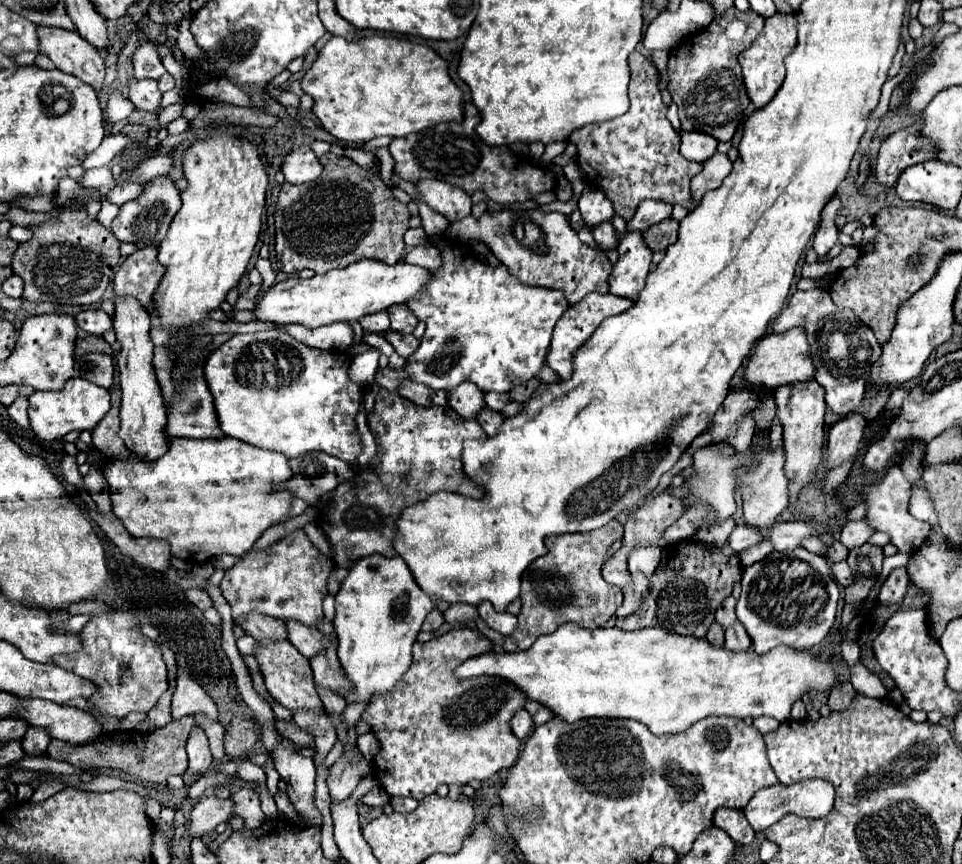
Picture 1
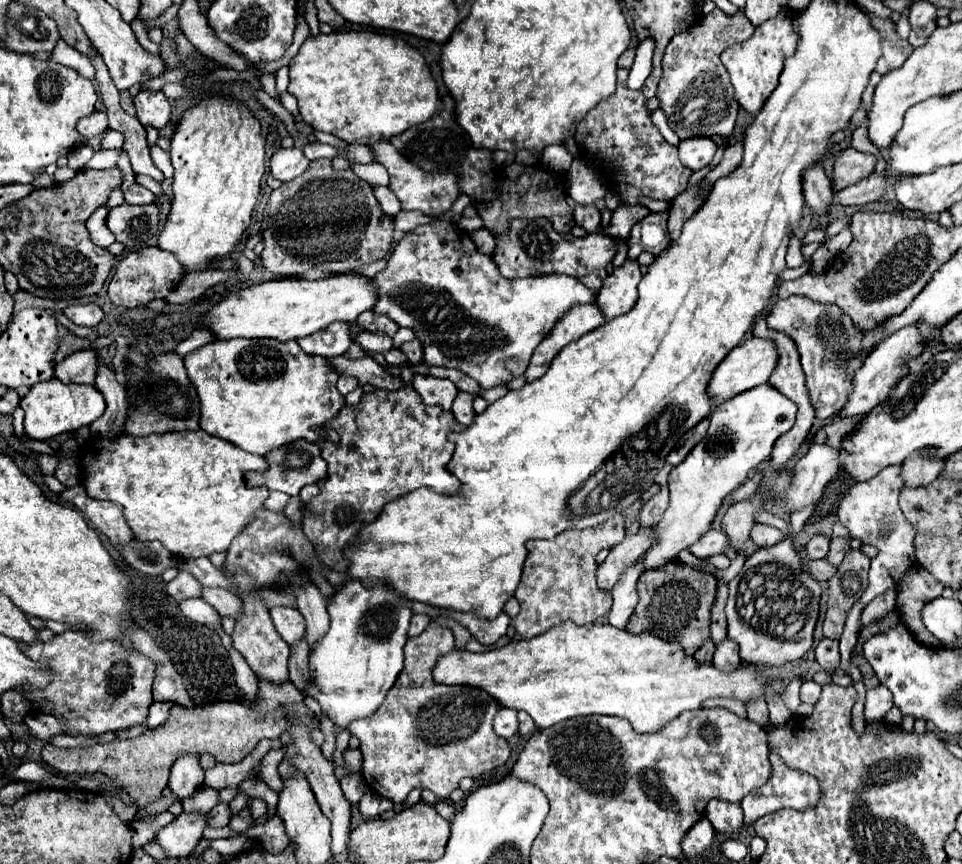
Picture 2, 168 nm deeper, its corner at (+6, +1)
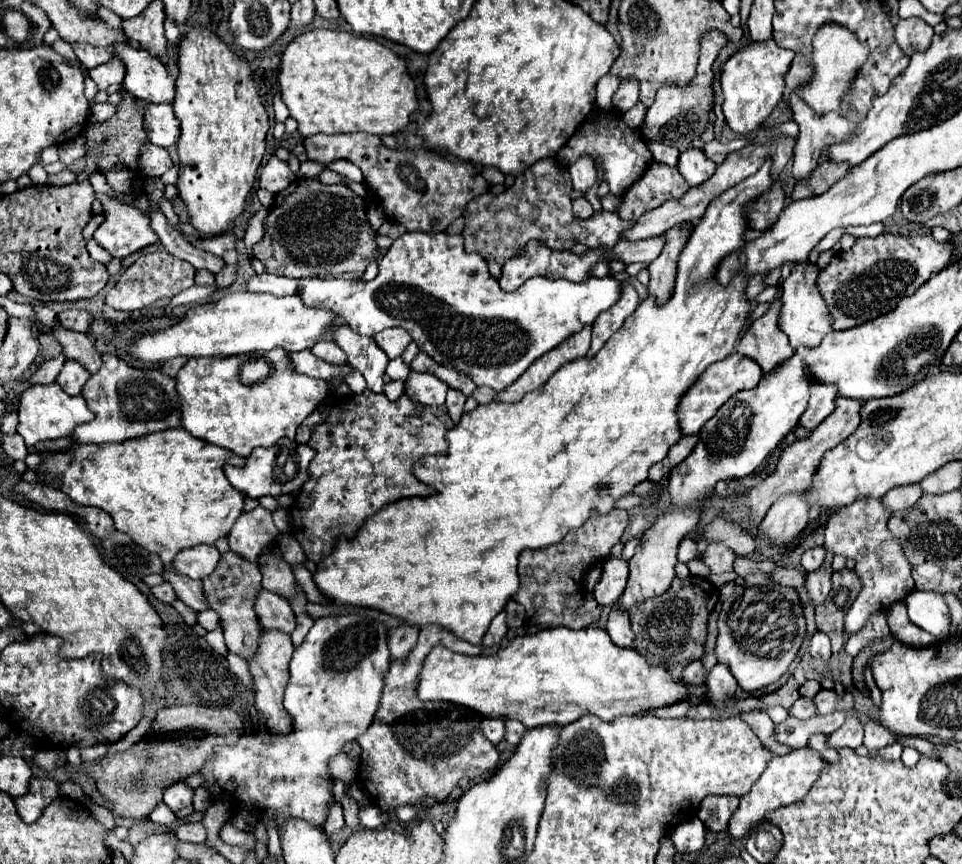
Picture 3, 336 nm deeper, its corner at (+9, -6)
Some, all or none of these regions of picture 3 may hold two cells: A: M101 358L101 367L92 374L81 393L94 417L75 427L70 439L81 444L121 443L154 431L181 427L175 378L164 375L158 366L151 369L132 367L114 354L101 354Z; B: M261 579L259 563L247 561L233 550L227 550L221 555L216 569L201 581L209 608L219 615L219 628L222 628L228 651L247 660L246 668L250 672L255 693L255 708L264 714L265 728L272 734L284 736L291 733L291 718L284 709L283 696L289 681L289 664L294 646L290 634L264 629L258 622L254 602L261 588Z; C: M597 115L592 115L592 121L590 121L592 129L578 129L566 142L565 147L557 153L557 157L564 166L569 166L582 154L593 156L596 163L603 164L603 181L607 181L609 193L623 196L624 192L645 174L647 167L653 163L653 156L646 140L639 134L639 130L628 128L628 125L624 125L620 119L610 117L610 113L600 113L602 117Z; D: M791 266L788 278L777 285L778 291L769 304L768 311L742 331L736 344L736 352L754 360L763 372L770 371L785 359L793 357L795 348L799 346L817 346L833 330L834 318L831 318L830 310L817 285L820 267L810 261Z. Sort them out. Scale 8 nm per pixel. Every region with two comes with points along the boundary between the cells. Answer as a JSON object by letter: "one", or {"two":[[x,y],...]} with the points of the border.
{"A":"one","B":{"two":[[261,627],[257,646],[247,660]]},"C":"one","D":{"two":[[780,283],[782,306],[779,312],[778,324],[789,343],[795,347]]}}

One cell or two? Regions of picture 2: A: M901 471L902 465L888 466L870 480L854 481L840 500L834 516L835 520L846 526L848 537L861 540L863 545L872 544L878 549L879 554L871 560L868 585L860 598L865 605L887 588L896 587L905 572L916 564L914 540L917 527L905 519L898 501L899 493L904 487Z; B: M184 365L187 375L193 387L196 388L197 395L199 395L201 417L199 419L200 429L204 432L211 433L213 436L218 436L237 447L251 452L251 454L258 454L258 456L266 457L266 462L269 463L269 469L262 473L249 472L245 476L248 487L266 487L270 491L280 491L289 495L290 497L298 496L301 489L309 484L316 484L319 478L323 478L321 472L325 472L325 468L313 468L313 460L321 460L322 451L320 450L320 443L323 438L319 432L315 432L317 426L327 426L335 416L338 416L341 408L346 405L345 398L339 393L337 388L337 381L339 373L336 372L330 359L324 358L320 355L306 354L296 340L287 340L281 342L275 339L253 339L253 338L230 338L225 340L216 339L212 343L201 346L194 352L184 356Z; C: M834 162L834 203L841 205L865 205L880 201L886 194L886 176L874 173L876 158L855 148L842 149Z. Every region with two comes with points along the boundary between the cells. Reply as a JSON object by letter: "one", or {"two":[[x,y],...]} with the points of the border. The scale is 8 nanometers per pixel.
{"A":"one","B":{"two":[[317,443],[301,438],[272,450],[265,456]]},"C":{"two":[[873,173],[854,183],[835,191]]}}

